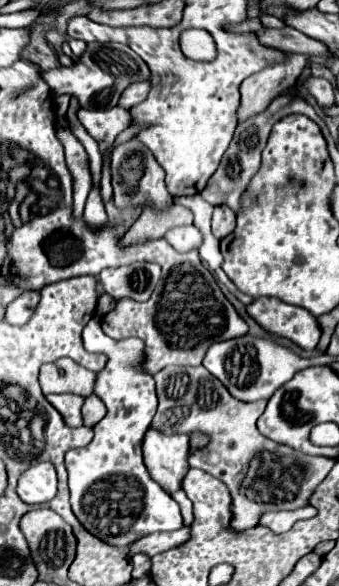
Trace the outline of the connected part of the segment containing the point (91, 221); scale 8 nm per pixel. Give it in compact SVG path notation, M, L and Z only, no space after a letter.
M91 185L85 213L83 213L87 225L91 227L103 227L107 223L107 213L105 213L105 203L101 199L101 189L97 185Z

